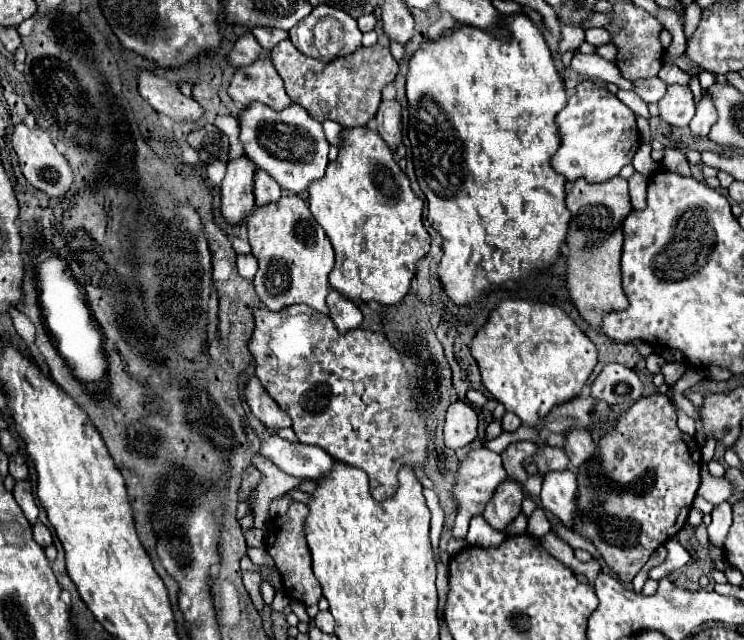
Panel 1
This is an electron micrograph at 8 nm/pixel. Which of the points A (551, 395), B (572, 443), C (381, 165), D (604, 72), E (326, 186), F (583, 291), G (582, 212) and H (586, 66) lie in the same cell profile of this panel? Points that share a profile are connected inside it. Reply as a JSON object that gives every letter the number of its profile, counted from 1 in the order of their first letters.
{"A":1,"B":2,"C":3,"D":4,"E":3,"F":5,"G":5,"H":4}

